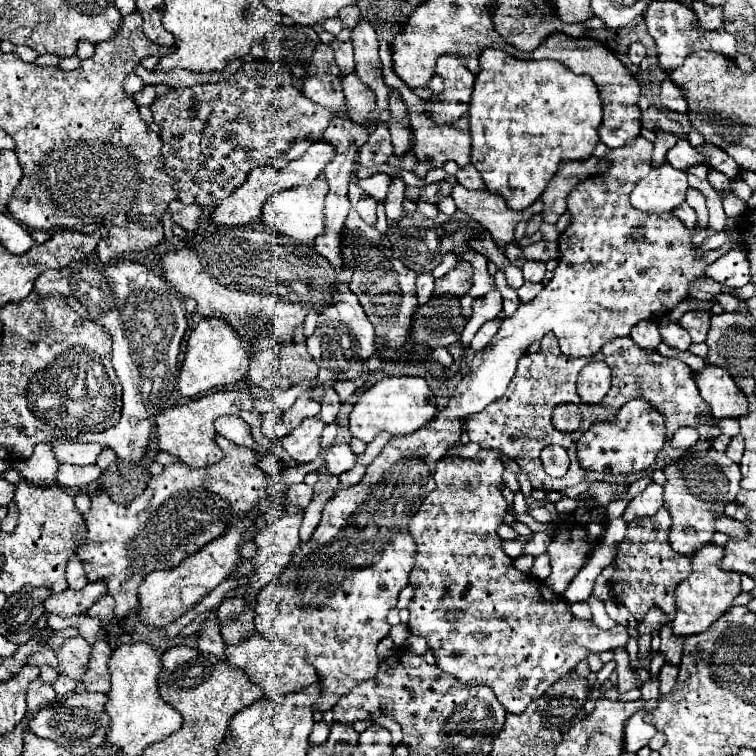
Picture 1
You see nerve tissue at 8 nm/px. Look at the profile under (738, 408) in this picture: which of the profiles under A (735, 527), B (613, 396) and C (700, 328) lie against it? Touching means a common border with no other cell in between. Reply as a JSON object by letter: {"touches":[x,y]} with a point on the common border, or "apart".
{"A":"apart","B":{"touches":[701,395]},"C":"apart"}

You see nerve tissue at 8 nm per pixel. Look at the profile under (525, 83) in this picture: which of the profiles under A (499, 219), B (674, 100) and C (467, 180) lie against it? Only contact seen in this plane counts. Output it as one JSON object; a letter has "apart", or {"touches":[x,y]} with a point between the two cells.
{"A":{"touches":[507,203]},"B":"apart","C":{"touches":[479,175]}}

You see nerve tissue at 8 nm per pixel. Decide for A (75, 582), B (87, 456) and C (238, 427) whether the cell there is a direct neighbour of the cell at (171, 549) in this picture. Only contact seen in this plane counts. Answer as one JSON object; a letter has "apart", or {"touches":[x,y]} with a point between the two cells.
{"A":{"touches":[84,567]},"B":"apart","C":{"touches":[239,445]}}

